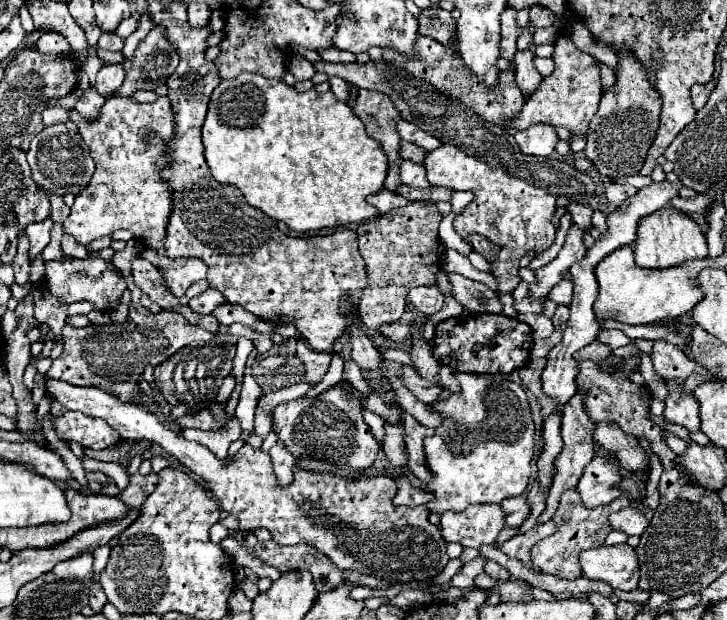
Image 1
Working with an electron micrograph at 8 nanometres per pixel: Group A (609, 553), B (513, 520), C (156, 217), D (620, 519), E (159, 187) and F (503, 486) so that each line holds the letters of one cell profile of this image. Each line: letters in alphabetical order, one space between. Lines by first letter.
A
B
C E
D
F

